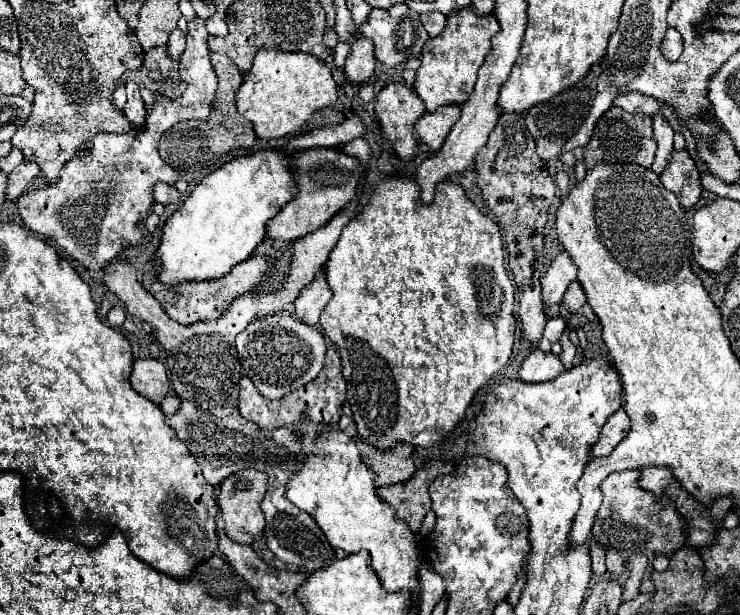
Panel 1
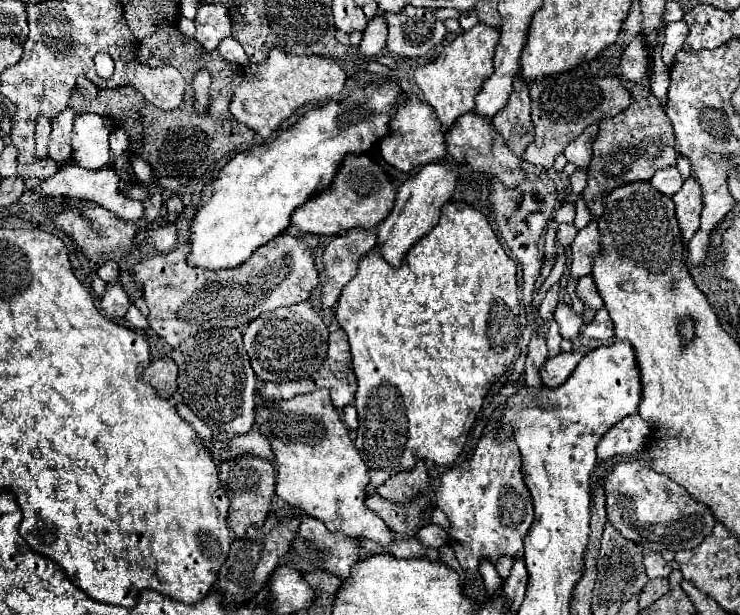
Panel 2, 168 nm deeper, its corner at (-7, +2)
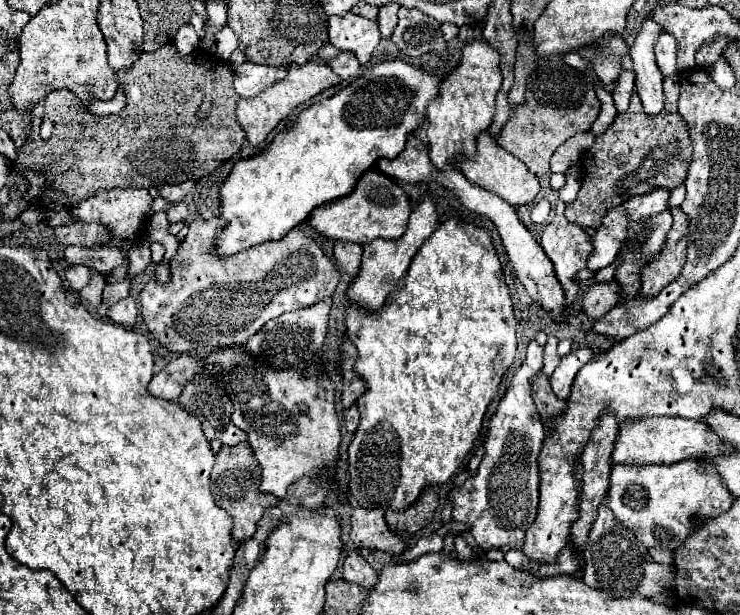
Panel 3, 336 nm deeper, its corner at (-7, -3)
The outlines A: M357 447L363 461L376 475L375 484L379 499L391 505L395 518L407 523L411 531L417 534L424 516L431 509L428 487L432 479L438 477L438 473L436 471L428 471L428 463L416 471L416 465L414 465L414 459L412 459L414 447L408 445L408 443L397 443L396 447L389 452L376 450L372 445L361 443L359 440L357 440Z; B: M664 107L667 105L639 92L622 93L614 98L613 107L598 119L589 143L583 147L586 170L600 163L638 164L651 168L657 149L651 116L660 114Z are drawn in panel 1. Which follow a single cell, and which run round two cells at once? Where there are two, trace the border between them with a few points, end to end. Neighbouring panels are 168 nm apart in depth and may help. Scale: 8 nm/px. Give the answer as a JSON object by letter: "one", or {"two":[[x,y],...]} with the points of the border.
{"A":{"two":[[416,471],[402,482],[377,488]]},"B":{"two":[[613,106],[617,105],[631,113],[644,113],[650,116]]}}

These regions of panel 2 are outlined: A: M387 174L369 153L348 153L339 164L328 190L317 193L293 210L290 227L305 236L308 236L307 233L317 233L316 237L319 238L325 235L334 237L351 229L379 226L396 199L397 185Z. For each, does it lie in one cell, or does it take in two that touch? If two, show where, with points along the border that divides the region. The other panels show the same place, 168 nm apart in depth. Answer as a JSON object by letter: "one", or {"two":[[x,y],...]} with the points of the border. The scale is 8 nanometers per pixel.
{"A":"one"}

